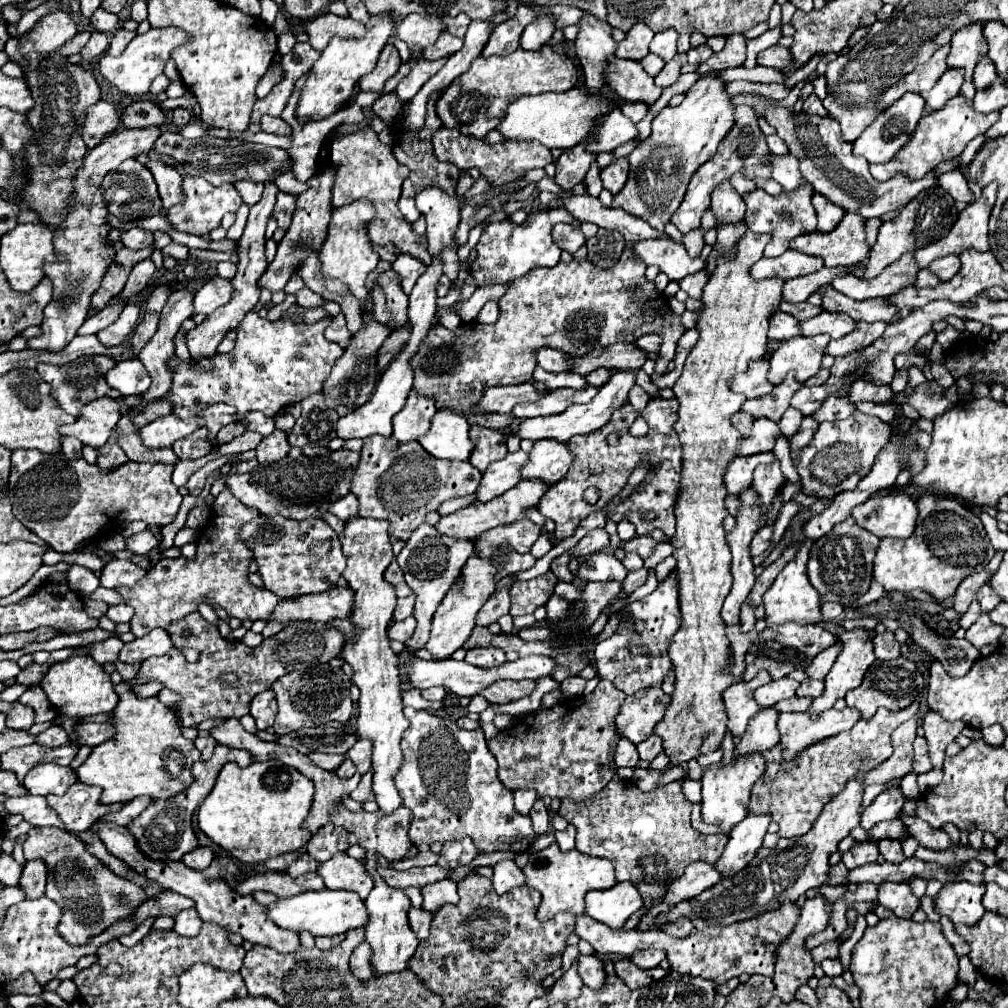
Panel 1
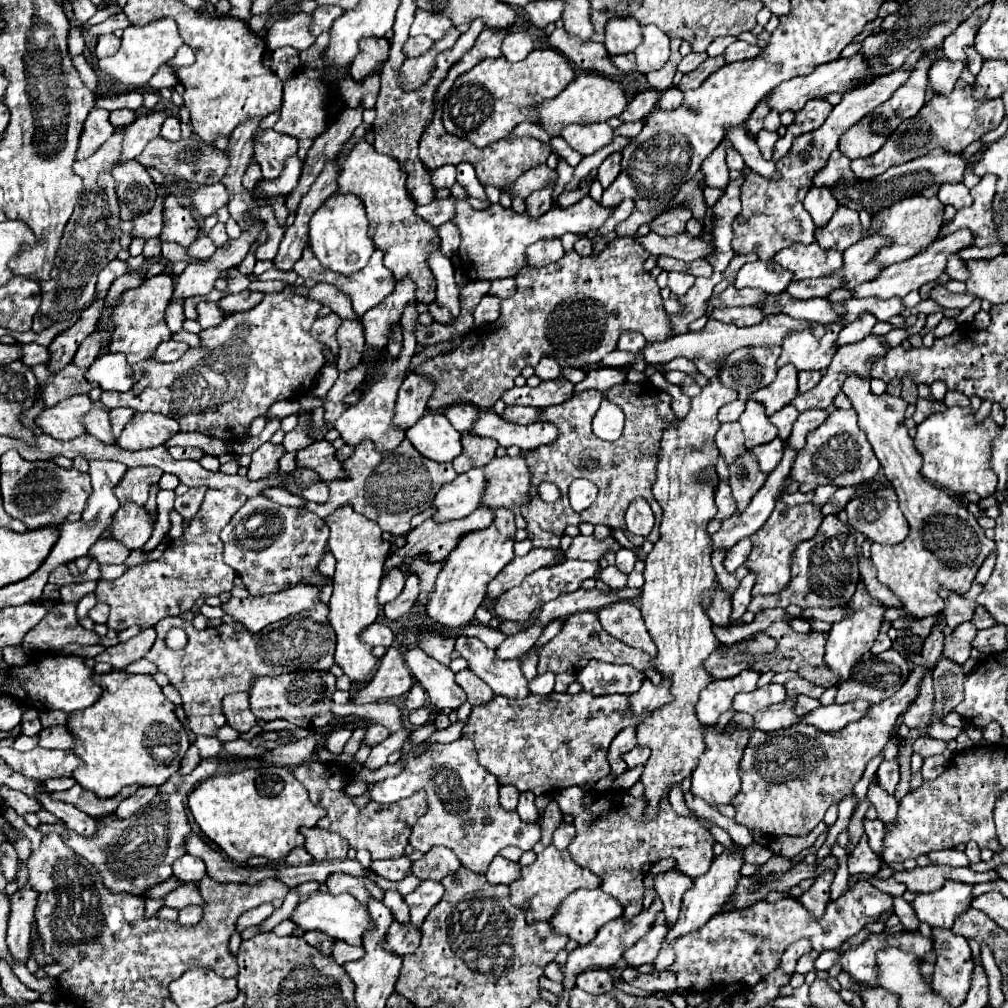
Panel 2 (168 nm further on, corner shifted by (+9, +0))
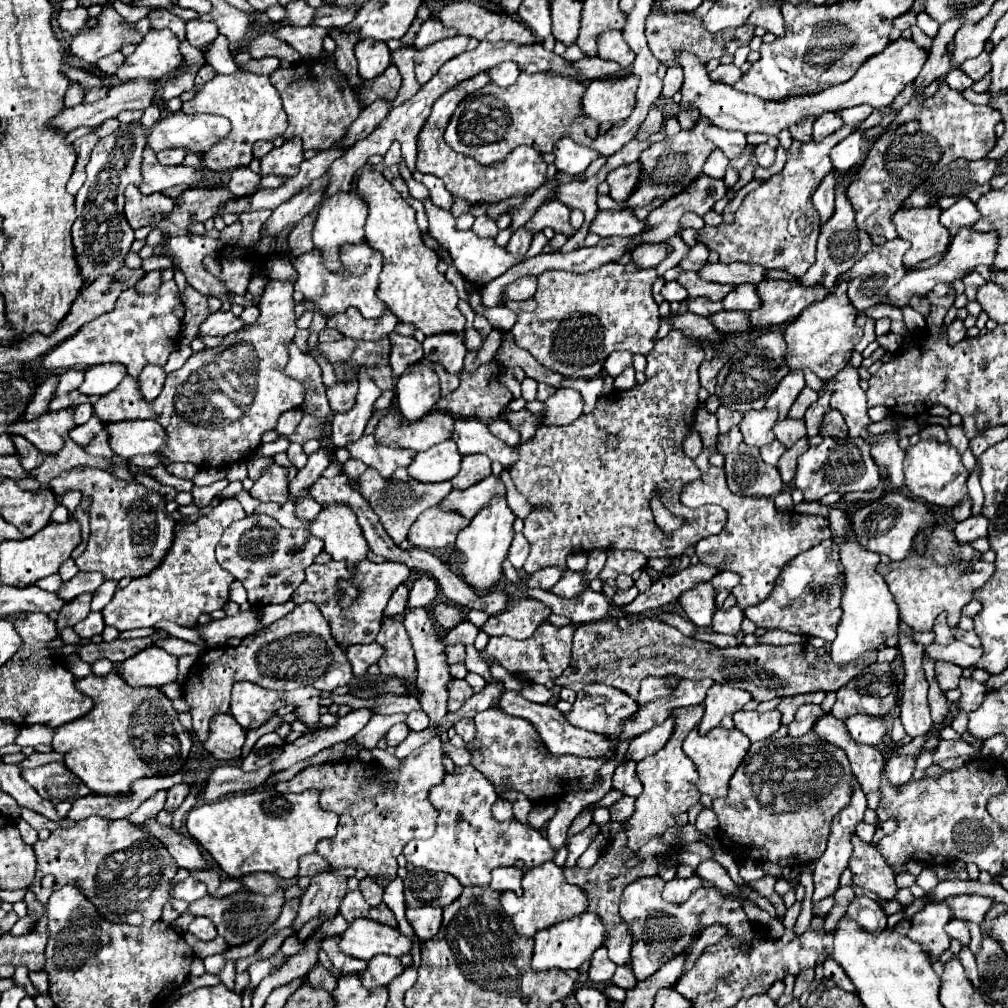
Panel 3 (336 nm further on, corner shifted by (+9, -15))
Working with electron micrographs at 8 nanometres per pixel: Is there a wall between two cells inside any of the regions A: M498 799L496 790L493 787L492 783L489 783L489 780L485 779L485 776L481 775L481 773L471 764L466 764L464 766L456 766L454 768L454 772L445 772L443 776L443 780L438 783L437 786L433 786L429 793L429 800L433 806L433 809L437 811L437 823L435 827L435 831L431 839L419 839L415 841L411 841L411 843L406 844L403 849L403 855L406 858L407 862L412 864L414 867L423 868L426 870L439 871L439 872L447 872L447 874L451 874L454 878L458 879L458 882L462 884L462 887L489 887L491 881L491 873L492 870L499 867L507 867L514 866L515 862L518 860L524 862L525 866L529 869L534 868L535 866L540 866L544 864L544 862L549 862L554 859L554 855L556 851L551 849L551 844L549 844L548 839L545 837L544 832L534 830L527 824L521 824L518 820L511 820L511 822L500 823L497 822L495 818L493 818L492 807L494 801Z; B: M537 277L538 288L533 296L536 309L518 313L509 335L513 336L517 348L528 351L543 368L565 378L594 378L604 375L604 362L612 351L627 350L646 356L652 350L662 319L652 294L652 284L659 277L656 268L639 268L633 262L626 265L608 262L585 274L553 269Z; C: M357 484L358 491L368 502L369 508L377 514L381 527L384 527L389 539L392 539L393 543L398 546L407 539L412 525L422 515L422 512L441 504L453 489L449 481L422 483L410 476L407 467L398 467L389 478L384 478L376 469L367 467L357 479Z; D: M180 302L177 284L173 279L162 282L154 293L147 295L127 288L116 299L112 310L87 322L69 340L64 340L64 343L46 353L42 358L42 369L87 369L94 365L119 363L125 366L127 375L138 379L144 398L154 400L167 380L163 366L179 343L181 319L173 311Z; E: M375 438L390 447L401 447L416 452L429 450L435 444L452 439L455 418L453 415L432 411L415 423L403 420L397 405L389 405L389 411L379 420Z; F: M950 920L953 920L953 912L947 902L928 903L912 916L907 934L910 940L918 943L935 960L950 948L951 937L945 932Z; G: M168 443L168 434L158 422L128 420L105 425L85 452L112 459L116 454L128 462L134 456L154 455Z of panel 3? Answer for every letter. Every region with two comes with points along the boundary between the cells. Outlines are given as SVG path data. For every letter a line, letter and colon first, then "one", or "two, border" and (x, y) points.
A: one
B: one
C: one
D: two, border (162, 366), (148, 363), (137, 377)
E: one
F: one
G: two, border (105, 429), (108, 433), (109, 447), (114, 454)

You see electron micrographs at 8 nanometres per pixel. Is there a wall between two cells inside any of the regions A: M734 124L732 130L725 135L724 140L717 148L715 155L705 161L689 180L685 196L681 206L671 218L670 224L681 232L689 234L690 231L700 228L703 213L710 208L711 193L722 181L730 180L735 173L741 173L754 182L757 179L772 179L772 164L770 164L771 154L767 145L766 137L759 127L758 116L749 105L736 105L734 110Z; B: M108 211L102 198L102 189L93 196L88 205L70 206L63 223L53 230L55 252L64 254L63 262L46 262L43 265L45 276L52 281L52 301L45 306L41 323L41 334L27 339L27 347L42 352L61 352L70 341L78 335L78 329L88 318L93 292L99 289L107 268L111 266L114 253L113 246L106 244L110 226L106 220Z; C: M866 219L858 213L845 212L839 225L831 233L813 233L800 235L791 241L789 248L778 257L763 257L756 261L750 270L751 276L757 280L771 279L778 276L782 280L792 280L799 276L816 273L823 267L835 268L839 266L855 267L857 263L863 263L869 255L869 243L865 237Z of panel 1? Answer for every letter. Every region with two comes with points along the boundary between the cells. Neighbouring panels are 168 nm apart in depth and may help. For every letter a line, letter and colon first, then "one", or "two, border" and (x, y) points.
A: one
B: one
C: two, border (789, 248), (796, 248), (810, 255), (819, 256), (824, 266)

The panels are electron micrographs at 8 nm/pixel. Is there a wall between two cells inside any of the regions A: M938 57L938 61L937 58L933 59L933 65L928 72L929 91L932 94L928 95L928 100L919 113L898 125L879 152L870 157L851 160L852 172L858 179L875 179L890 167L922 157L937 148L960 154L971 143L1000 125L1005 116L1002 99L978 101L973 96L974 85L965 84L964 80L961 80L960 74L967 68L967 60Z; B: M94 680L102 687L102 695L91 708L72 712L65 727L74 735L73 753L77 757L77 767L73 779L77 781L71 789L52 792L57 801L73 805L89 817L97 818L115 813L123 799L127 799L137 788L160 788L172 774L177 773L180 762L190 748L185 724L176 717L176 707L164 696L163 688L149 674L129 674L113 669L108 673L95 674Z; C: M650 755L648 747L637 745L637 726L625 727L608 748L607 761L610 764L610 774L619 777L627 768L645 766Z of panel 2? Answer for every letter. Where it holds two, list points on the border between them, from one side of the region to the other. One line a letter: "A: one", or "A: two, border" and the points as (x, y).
A: two, border (959, 77), (953, 84), (951, 91), (946, 95), (931, 94)
B: two, border (77, 782), (100, 797), (117, 795), (124, 787), (132, 784), (138, 786)
C: two, border (636, 743), (621, 756), (627, 767)

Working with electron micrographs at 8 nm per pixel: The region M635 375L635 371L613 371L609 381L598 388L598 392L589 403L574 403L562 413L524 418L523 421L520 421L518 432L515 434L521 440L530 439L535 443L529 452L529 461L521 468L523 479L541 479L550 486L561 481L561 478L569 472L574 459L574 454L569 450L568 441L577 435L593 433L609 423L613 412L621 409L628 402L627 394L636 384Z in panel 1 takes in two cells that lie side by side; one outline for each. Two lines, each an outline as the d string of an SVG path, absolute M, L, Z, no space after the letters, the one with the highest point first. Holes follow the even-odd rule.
M613 371L609 381L601 388L598 388L598 392L593 399L590 399L589 403L574 403L574 405L569 405L562 413L555 415L524 418L523 421L520 421L518 432L515 434L521 440L530 439L534 442L544 439L554 439L562 441L562 443L568 443L574 436L593 433L597 429L601 429L606 423L609 423L613 412L626 405L626 402L628 402L627 394L636 384L635 375L635 371Z
M554 439L538 440L534 443L529 452L529 461L521 468L521 476L523 479L541 479L550 486L558 483L569 472L570 466L573 464L574 454L570 452L568 443Z

